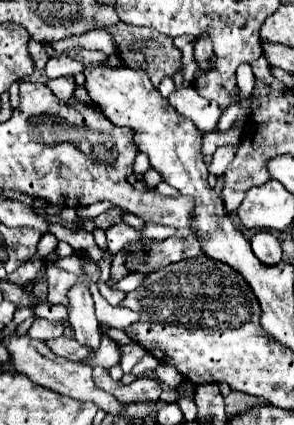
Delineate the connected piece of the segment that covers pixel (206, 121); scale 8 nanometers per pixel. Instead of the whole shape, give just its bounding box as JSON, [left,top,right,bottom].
[168,87,222,133]

